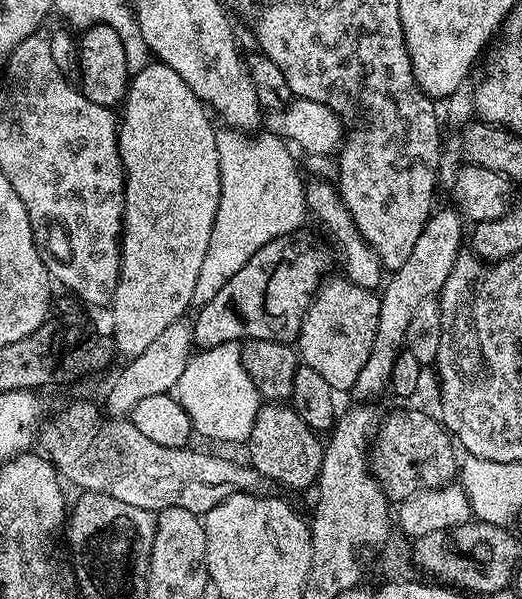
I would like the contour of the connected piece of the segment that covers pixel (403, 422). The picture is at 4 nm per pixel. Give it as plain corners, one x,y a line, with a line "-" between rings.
394,409
386,418
381,418
373,435
372,448
368,454
369,470
391,502
403,503
423,491
440,490
455,480
459,472
459,458
454,457
454,449
455,442
437,416
429,417
418,409

